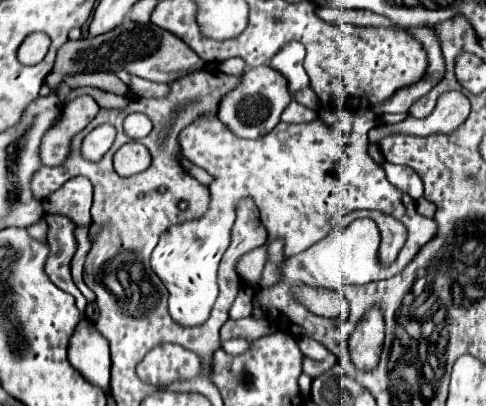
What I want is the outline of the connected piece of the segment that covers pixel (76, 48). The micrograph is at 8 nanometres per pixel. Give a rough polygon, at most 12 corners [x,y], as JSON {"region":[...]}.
{"region":[[125,19],[67,41],[45,83],[119,71],[171,83],[203,69],[179,37]]}

